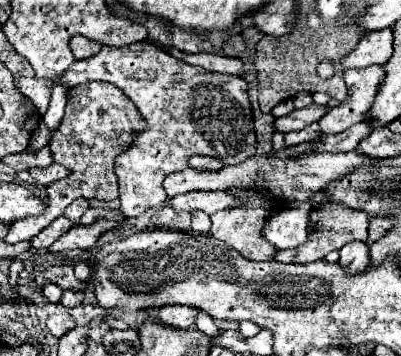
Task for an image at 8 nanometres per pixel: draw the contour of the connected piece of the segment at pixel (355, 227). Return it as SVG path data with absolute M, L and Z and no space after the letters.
M320 204L316 208L312 208L310 212L310 222L308 222L308 242L292 248L292 250L278 250L274 254L276 262L284 262L284 264L308 264L308 262L316 262L316 260L324 260L324 256L332 250L340 250L344 244L354 242L354 240L368 240L368 218L360 212L360 210L350 210L344 208L342 204Z

